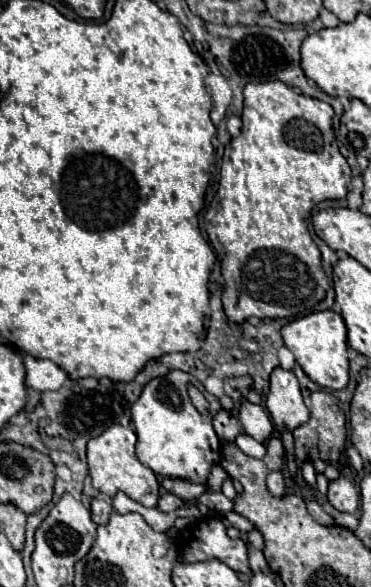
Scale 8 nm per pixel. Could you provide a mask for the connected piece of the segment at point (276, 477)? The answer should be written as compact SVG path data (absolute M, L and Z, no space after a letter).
M274 470L268 474L268 490L272 496L284 496L284 474L280 470Z

